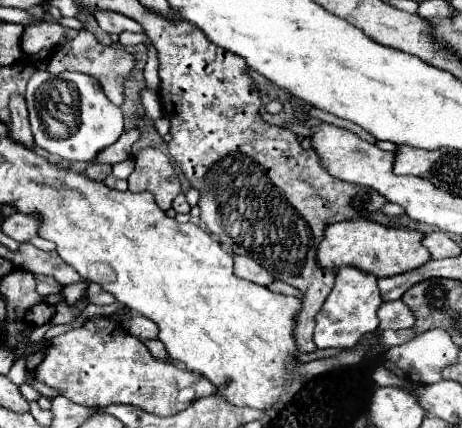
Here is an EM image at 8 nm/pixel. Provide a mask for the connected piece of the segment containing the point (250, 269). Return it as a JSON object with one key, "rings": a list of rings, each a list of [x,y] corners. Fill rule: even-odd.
{"rings":[[[234,255],[234,273],[236,273],[236,277],[248,279],[258,285],[268,285],[274,281],[274,277],[262,265],[258,265],[256,261],[252,261],[248,257],[240,257],[240,255]]]}

